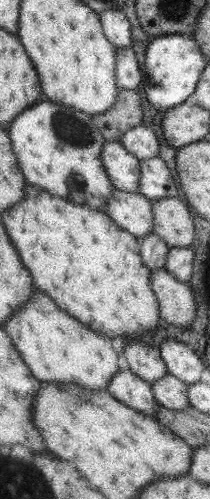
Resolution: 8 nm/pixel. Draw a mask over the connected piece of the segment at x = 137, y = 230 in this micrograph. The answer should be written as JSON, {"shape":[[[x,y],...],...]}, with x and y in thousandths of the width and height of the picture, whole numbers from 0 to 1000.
{"shape":[[[548,381],[514,395],[505,431],[586,463],[657,483],[719,465],[724,431],[714,403],[662,387]]]}

